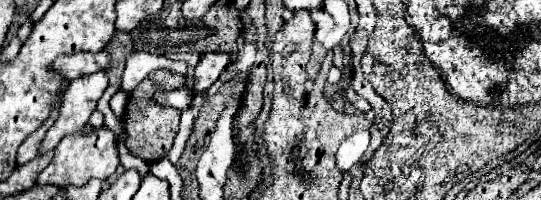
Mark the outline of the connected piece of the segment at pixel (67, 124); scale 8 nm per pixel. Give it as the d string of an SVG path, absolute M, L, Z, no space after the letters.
M94 72L70 80L68 88L64 88L60 116L54 122L54 126L46 132L46 138L42 142L42 152L54 148L64 136L82 130L90 114L96 110L96 104L106 88L108 88L106 72Z

